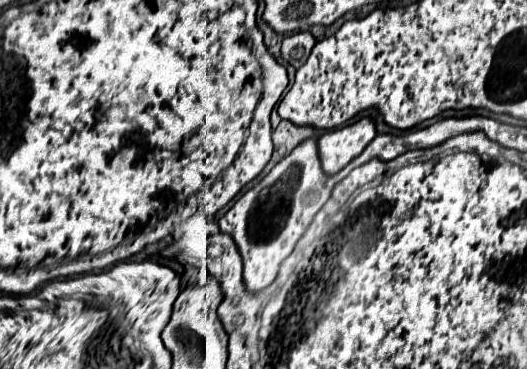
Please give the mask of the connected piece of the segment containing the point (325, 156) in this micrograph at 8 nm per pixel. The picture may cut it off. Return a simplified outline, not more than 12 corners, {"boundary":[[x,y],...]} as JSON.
{"boundary":[[370,117],[326,131],[318,139],[332,175],[358,157],[374,137]]}

